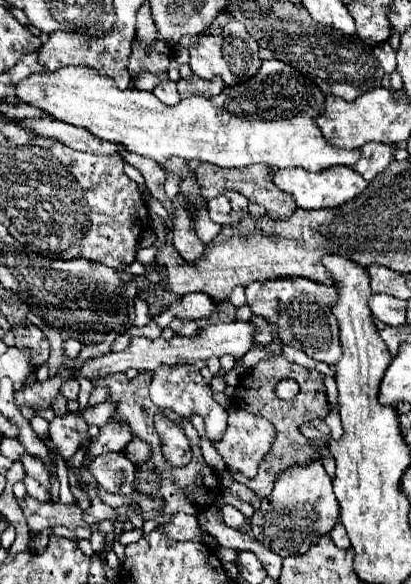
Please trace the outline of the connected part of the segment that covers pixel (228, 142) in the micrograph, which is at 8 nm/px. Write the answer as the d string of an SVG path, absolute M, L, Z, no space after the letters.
M263 60L259 72L253 78L235 86L225 86L219 96L191 96L175 106L165 106L153 92L143 92L135 88L119 90L107 76L83 66L69 66L57 72L33 74L21 80L21 84L17 84L17 96L21 96L25 104L49 112L57 120L87 128L101 140L117 142L125 146L125 150L153 158L159 164L165 162L169 156L179 156L185 160L211 162L221 168L243 168L259 162L277 168L301 166L309 172L321 172L337 164L353 166L361 158L361 148L343 150L325 140L325 136L321 136L321 130L315 120L323 112L325 94L313 80L277 60Z

